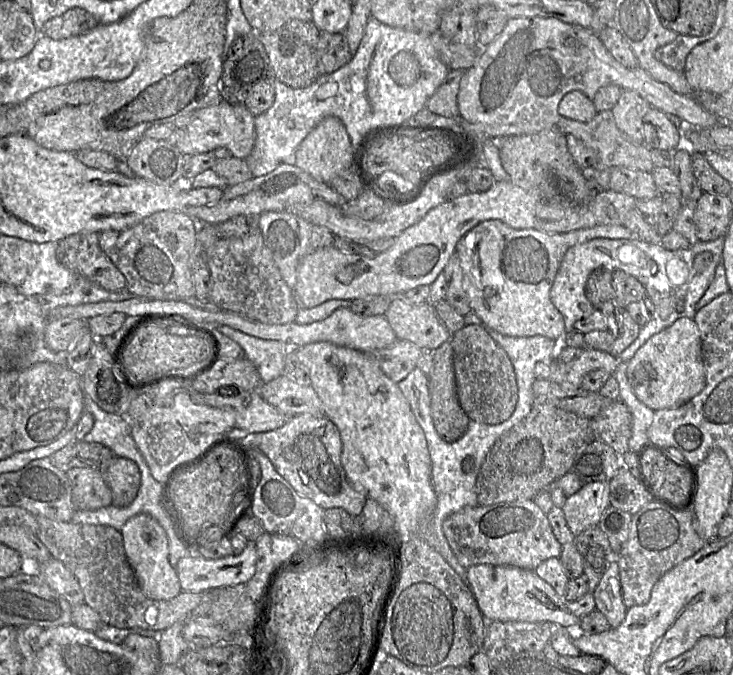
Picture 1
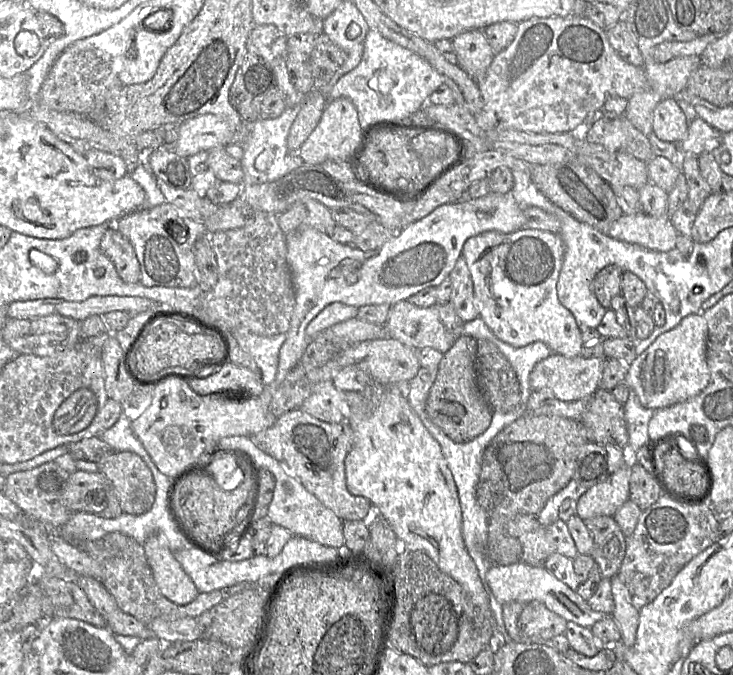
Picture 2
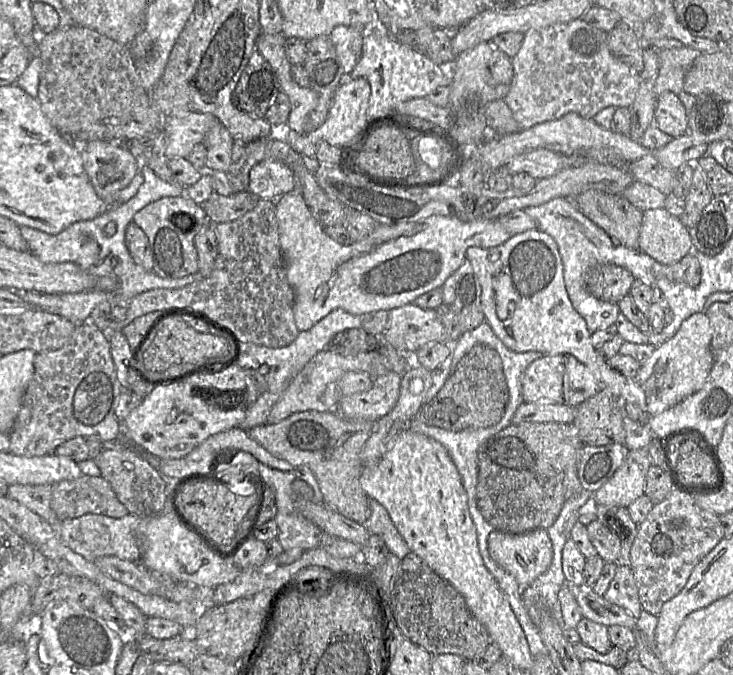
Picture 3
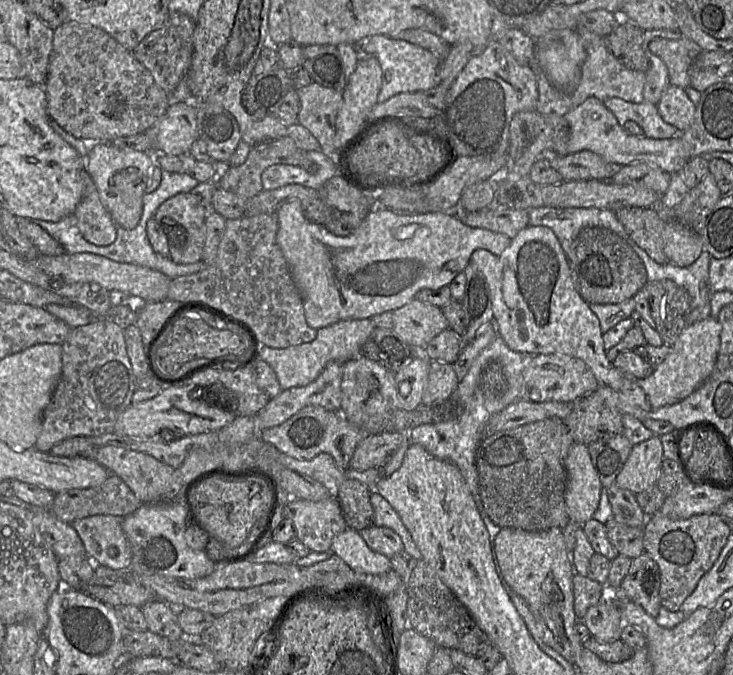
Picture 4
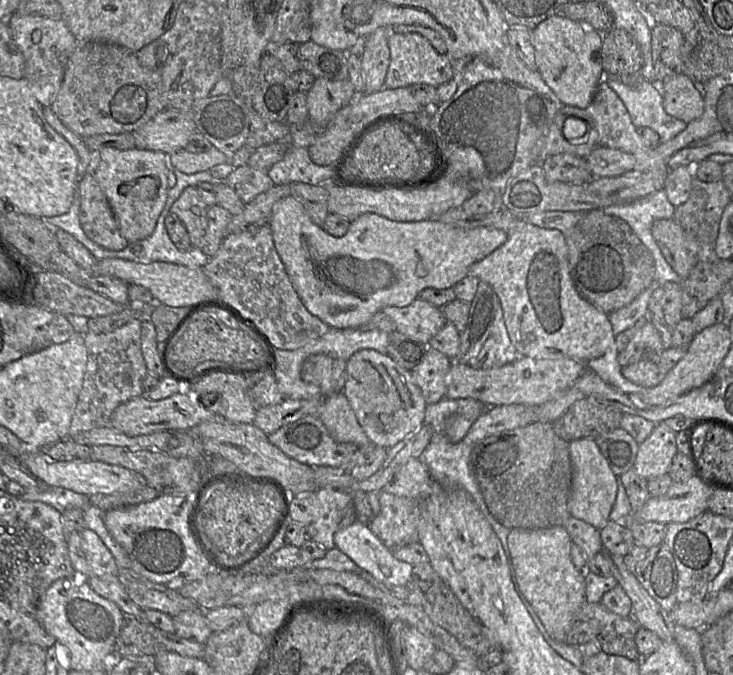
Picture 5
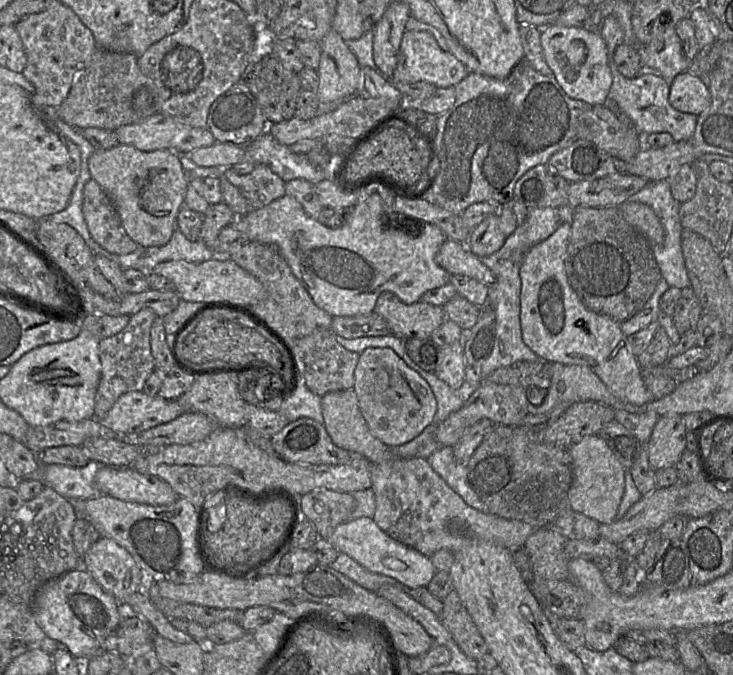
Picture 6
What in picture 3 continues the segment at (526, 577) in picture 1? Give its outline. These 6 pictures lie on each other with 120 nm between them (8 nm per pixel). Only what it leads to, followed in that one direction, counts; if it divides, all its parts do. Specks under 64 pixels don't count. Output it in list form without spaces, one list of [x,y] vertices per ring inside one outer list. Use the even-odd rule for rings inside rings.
[[[566,581],[568,588],[576,598],[581,609],[582,617],[603,624],[625,626],[635,629],[637,619],[629,614],[624,608],[605,600],[603,596],[597,595],[587,585],[576,586]]]

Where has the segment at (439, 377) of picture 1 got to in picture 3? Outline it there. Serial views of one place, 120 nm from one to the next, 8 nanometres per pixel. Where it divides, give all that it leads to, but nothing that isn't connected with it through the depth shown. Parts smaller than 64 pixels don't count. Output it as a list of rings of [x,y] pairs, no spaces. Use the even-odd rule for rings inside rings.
[[[475,344],[455,365],[441,389],[419,410],[417,419],[430,426],[459,432],[498,423],[508,401],[508,386],[500,355],[490,346]]]

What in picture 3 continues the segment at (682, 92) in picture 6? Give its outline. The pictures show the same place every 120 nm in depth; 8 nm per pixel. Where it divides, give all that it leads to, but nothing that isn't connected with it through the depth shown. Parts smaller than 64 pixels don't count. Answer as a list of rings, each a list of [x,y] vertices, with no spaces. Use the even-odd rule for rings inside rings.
[[[666,91],[657,97],[654,124],[672,138],[688,131],[688,112],[677,94]]]

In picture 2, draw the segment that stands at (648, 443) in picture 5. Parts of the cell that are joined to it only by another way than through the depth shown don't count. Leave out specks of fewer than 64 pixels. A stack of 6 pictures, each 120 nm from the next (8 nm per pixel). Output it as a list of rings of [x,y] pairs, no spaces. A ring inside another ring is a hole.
[[[630,458],[605,481],[594,485],[576,501],[575,513],[586,521],[596,516],[613,516],[629,500]]]

